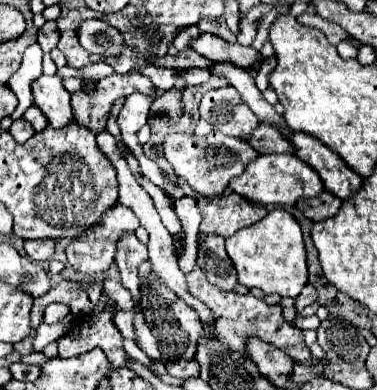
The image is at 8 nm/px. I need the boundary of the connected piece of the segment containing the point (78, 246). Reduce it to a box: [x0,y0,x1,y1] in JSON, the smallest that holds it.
[66,203,140,275]

